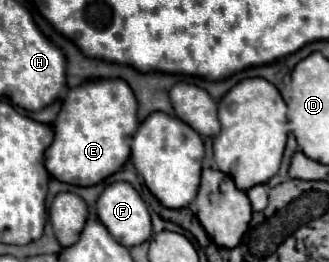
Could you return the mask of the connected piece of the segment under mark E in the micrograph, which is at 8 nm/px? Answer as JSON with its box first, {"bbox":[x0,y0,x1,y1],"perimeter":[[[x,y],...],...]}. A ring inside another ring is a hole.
{"bbox":[44,79,138,185],"perimeter":[[[96,79],[70,89],[54,121],[54,141],[44,153],[52,177],[70,185],[96,185],[114,175],[130,157],[130,141],[138,129],[136,97],[122,79]]]}

